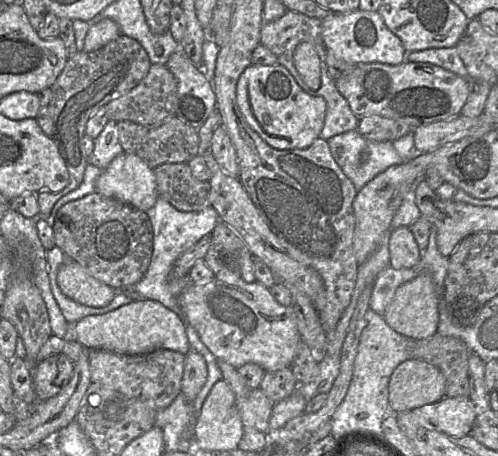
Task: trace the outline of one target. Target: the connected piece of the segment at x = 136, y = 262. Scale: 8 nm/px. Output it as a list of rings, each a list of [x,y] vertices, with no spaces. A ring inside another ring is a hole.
[[[92,193],[84,196],[83,198],[70,201],[58,210],[52,229],[54,233],[55,246],[59,247],[63,251],[67,259],[78,262],[91,276],[100,282],[110,286],[114,290],[125,289],[135,285],[143,278],[149,267],[153,253],[153,228],[150,219],[146,212],[143,212],[142,210],[139,210],[120,200],[106,197],[98,193]]]

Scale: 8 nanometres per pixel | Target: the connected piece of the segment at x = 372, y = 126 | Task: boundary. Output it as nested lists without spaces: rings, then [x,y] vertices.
[[[367,115],[359,117],[357,130],[366,139],[383,142],[395,141],[410,133],[415,128],[395,119],[385,118],[379,115]]]

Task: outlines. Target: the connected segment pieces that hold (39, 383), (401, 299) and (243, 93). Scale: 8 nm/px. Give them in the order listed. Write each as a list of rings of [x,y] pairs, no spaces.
[[[64,353],[38,362],[33,370],[36,400],[42,402],[57,395],[70,381],[73,371],[74,364]]]
[[[422,271],[399,286],[387,306],[383,318],[390,328],[406,338],[421,340],[434,335],[439,323],[439,296],[431,274]]]
[[[280,64],[247,67],[238,79],[236,100],[248,125],[274,149],[304,149],[320,138],[326,101],[306,93]]]

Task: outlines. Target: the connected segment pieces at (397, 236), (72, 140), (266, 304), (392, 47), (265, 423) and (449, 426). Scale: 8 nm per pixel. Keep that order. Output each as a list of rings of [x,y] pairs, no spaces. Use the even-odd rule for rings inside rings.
[[[399,227],[391,232],[389,253],[393,269],[413,268],[420,262],[421,251],[409,227]]]
[[[123,34],[98,50],[77,51],[67,60],[64,69],[49,88],[52,99],[47,108],[54,124],[52,139],[68,169],[69,182],[59,192],[43,190],[36,194],[40,208],[39,217],[49,217],[55,203],[81,185],[88,162],[81,152],[80,140],[85,135],[85,126],[90,117],[108,102],[135,88],[145,78],[150,66],[151,61],[142,45]]]
[[[240,274],[214,275],[209,281],[191,281],[180,295],[179,304],[186,324],[196,330],[209,351],[217,360],[222,360],[235,369],[253,363],[262,367],[264,371],[277,371],[289,368],[295,358],[301,337],[293,307],[279,304],[269,289],[257,281],[246,283]]]
[[[357,9],[349,13],[335,13],[321,20],[322,39],[327,51],[349,64],[382,63],[400,65],[406,61],[401,40],[385,25],[378,11]]]
[[[259,388],[251,389],[247,396],[238,397],[236,406],[243,431],[256,429],[265,435],[269,434],[269,418],[273,405],[274,403]]]
[[[445,396],[411,412],[417,417],[418,425],[452,437],[468,435],[476,417],[474,404],[468,396]]]

